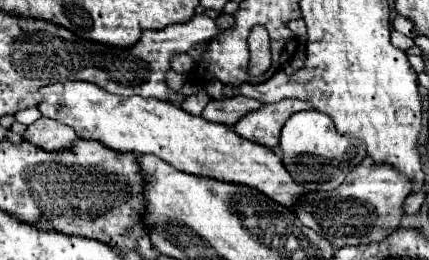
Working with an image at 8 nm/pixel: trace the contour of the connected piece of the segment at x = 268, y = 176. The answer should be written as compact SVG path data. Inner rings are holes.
M79 80L51 84L39 92L45 96L45 100L37 106L39 112L71 126L79 138L97 140L117 152L155 154L187 174L245 184L289 210L293 210L293 206L305 194L305 190L291 178L281 158L271 148L247 142L239 138L233 128L193 116L175 104L143 96L119 98L99 90L99 86L91 82Z

